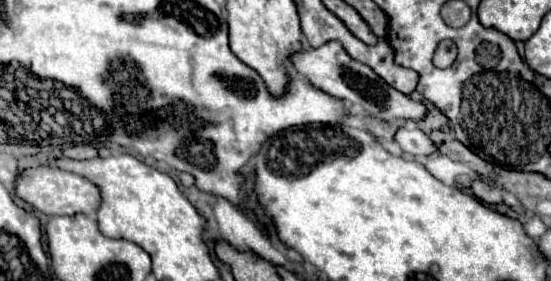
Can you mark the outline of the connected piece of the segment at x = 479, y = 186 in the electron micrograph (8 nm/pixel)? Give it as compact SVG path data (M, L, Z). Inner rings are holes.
M474 180L472 186L470 186L470 190L472 190L474 196L476 196L478 200L482 200L484 204L498 204L498 202L502 202L502 192L500 192L500 188L490 186L490 184L482 182L482 180Z

